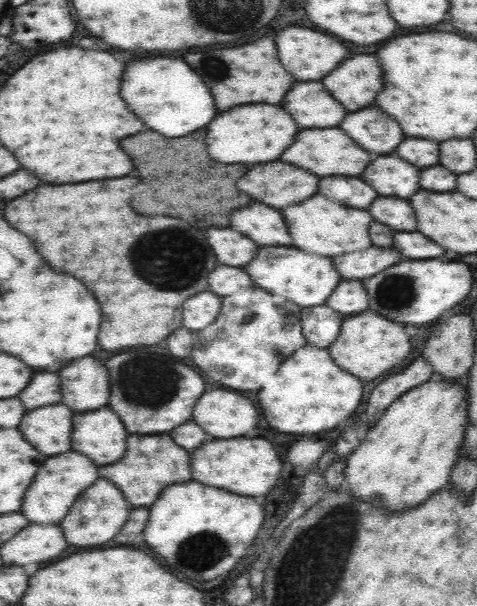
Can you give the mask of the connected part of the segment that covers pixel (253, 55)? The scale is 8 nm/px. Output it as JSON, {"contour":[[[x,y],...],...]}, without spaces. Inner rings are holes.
{"contour":[[[259,38],[253,44],[245,44],[239,48],[223,48],[209,52],[191,52],[183,54],[183,60],[195,68],[195,74],[211,88],[211,96],[215,100],[215,110],[225,112],[227,108],[241,104],[279,104],[283,94],[295,82],[291,74],[287,74],[277,58],[277,50],[271,38]]]}

